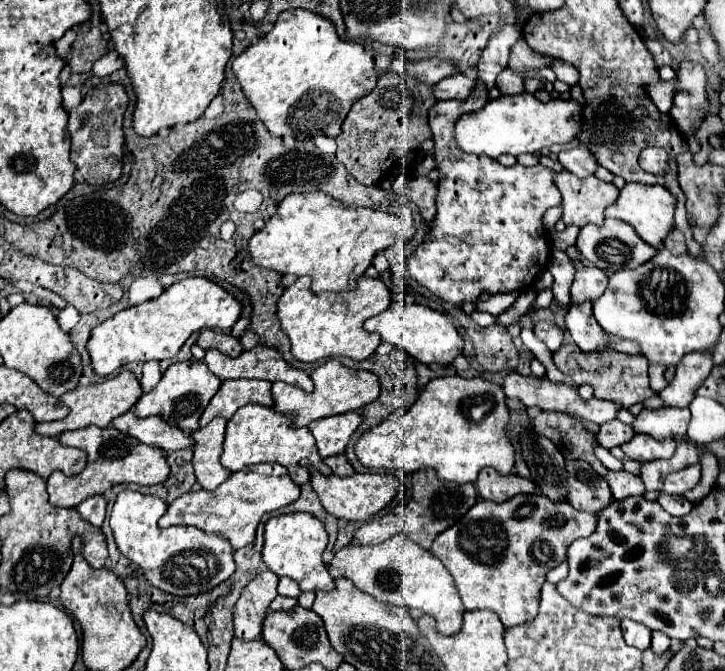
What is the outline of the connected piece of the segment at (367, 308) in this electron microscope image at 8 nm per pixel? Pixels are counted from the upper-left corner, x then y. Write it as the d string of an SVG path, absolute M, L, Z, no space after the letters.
M301 276L295 280L295 284L285 288L281 298L277 300L277 320L281 324L281 330L291 340L291 354L301 362L315 362L321 358L339 356L349 356L353 360L369 358L381 344L381 338L375 334L367 334L363 330L363 322L387 310L391 302L391 292L385 288L385 284L379 278L361 276L355 290L341 294L313 294L309 286L311 278Z

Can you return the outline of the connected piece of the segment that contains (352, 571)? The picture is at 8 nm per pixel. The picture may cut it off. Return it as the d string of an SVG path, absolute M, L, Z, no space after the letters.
M395 534L377 546L345 546L335 554L331 566L343 568L343 576L351 580L355 588L371 594L383 604L401 604L431 614L437 622L437 632L443 636L455 634L461 628L465 608L457 596L453 578L429 550L415 544L405 534Z

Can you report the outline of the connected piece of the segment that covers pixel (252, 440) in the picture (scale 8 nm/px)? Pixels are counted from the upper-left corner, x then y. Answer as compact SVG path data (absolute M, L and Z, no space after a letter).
M253 404L239 408L233 414L233 418L227 422L223 452L221 452L219 460L221 460L221 466L227 468L229 472L241 470L251 464L261 464L261 462L281 464L289 470L289 476L297 486L303 486L309 482L309 470L299 466L301 460L307 460L323 474L331 474L331 470L323 464L323 460L317 454L315 438L309 432L309 428L291 428L287 416L273 412L273 408L253 406Z

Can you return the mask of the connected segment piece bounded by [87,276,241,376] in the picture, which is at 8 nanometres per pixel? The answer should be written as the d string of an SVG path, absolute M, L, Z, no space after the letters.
M185 278L165 288L161 296L145 304L121 310L95 326L87 340L91 368L97 376L109 376L115 368L129 362L175 358L179 348L195 330L227 330L237 322L239 314L241 304L221 286L207 278Z

